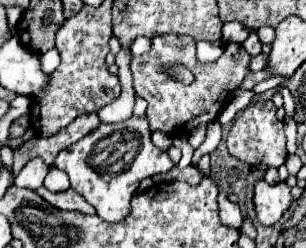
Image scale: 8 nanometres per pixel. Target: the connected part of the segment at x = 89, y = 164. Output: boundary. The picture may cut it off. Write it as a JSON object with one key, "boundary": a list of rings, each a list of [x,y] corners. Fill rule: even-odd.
{"boundary":[[[131,116],[129,120],[119,122],[119,124],[101,124],[91,134],[83,136],[79,142],[67,146],[55,158],[55,166],[69,176],[71,188],[75,188],[89,204],[93,204],[97,214],[103,220],[117,222],[129,214],[129,210],[131,210],[129,202],[131,202],[139,182],[153,174],[169,172],[175,164],[171,162],[167,152],[153,146],[147,118]],[[113,134],[121,134],[121,138],[115,144],[111,144],[107,148],[107,152],[93,152],[93,148],[99,140],[109,138]]]}

